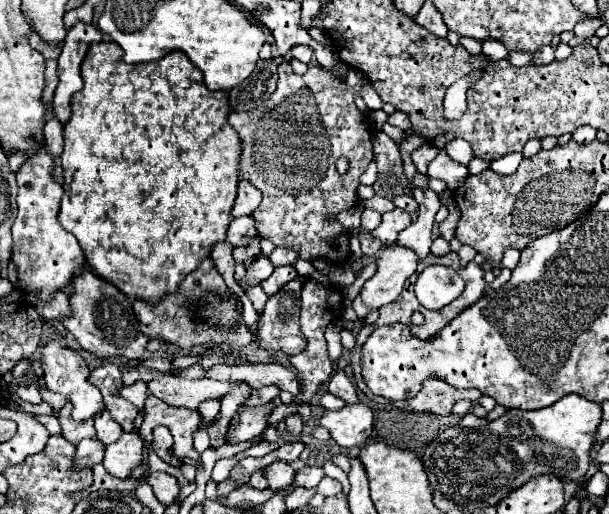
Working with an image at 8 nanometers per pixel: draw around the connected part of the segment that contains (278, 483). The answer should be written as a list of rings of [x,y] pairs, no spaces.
[[[274,462],[266,468],[266,478],[268,478],[268,484],[272,490],[280,490],[280,488],[288,486],[294,480],[294,474],[296,474],[296,470],[286,462]]]

